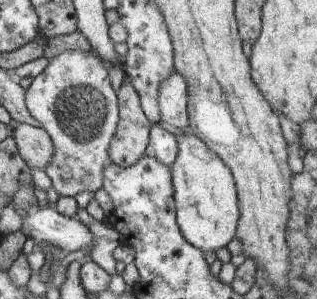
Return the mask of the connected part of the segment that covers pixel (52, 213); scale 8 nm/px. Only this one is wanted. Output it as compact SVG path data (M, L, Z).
M53 206L30 213L23 219L22 226L37 243L51 244L63 254L90 252L95 246L93 233L79 218L63 216Z

